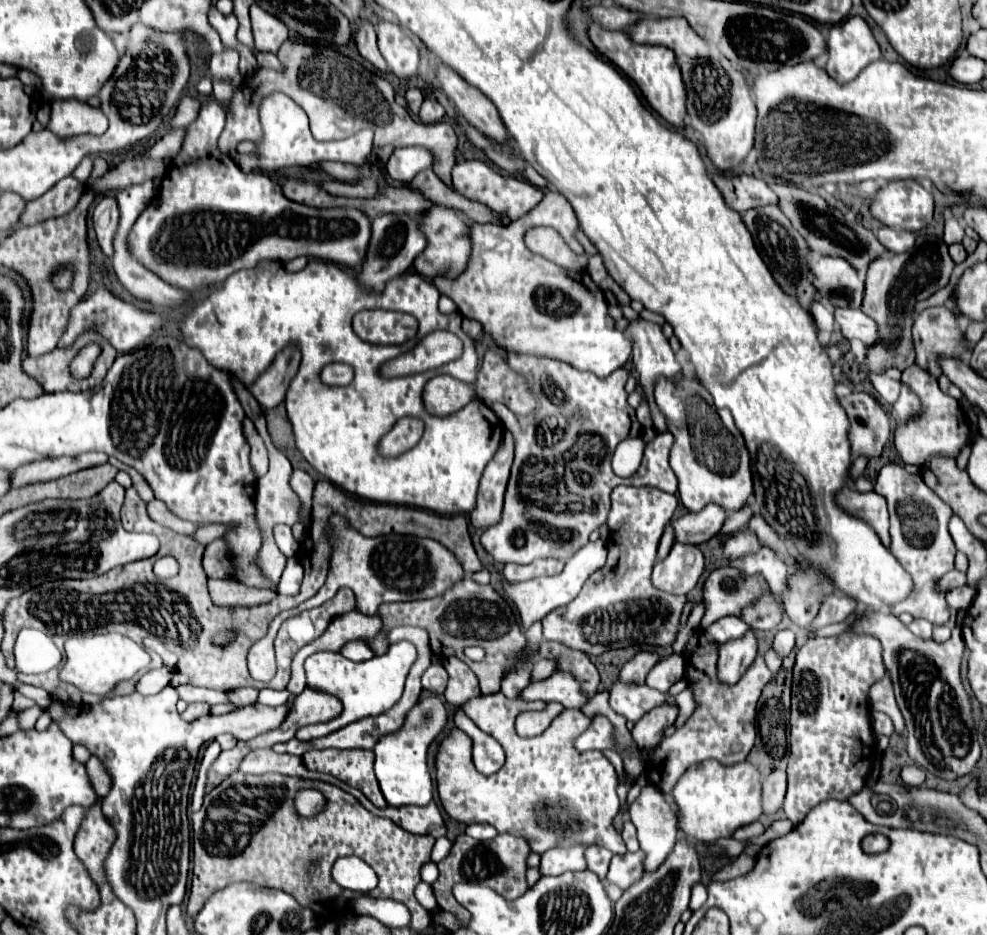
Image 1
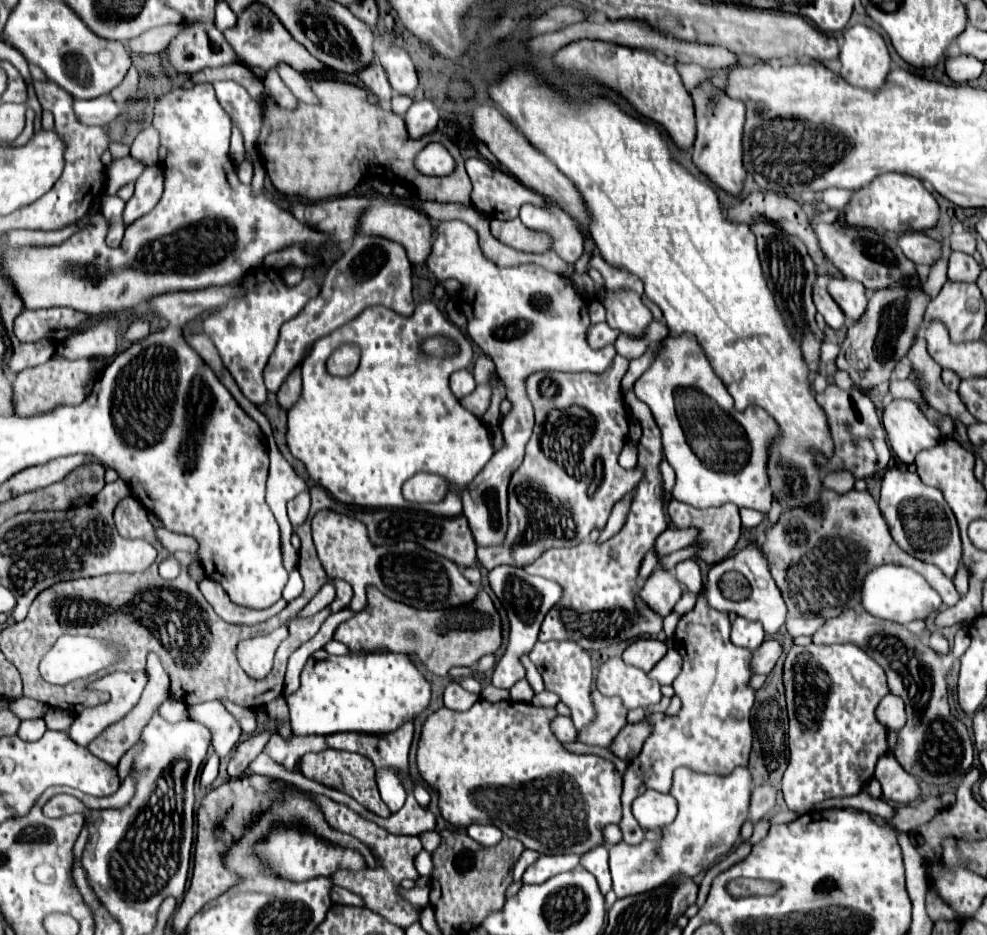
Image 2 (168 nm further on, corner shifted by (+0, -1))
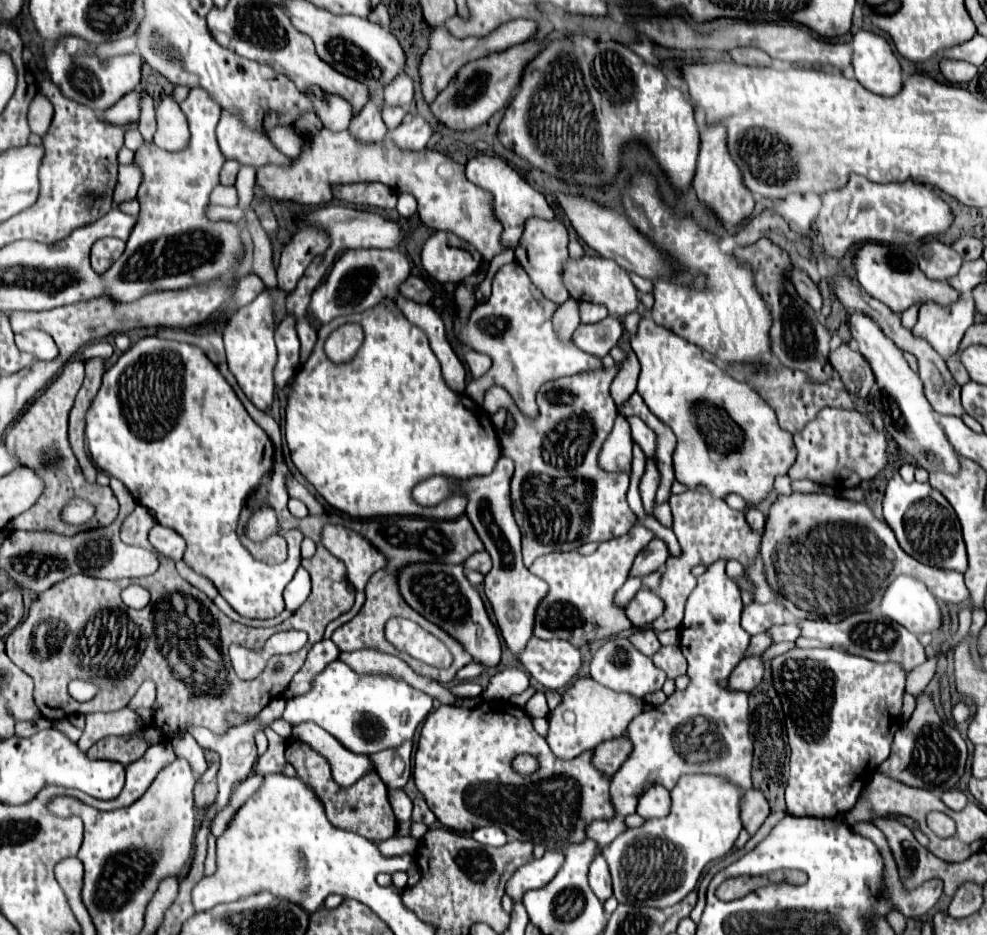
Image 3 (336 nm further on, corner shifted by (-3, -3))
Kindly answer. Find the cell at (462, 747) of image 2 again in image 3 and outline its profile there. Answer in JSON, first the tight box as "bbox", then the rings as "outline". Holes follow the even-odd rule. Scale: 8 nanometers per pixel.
{"bbox":[413,700,615,850],"outline":[[[483,700],[475,708],[439,706],[431,712],[417,744],[413,776],[437,820],[443,826],[465,834],[471,834],[481,826],[497,826],[509,840],[561,846],[561,850],[565,850],[565,846],[581,844],[587,838],[585,830],[593,820],[611,820],[615,816],[615,806],[609,794],[611,776],[593,766],[593,752],[583,752],[573,760],[557,758],[547,740],[535,732],[531,716],[511,702]],[[519,752],[529,752],[537,758],[539,770],[533,774],[519,774],[513,768],[513,758],[519,756]]]}

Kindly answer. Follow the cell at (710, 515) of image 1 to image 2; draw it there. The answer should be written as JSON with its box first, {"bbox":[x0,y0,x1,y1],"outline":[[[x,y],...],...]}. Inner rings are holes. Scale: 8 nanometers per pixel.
{"bbox":[654,526,698,556],"outline":[[[668,526],[666,532],[664,532],[662,536],[658,536],[658,540],[656,540],[656,544],[654,544],[654,552],[656,552],[658,556],[668,556],[668,554],[672,554],[672,552],[676,552],[676,550],[682,550],[682,548],[686,548],[688,544],[694,542],[696,534],[698,534],[698,530],[694,530],[694,528],[678,530],[678,528],[674,528],[674,526]]]}

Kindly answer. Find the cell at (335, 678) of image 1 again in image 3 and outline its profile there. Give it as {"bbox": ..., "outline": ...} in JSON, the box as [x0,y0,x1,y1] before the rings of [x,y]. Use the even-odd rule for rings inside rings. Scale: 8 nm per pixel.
{"bbox":[283,660,433,754],"outline":[[[341,660],[327,664],[325,670],[315,676],[309,692],[287,698],[285,702],[287,704],[285,704],[283,718],[291,726],[299,726],[299,722],[315,722],[317,726],[327,730],[331,736],[335,736],[347,750],[357,752],[357,754],[373,754],[385,748],[399,746],[403,740],[411,740],[417,726],[427,718],[427,714],[433,708],[431,696],[427,696],[421,690],[415,690],[401,678],[393,678],[389,674],[357,674]]]}

